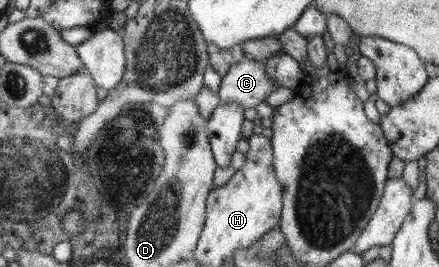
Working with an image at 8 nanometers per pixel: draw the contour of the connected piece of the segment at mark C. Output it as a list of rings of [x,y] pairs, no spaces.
[[[244,58],[229,66],[218,95],[221,102],[235,102],[245,109],[266,103],[265,99],[279,87],[267,74],[265,60]]]

